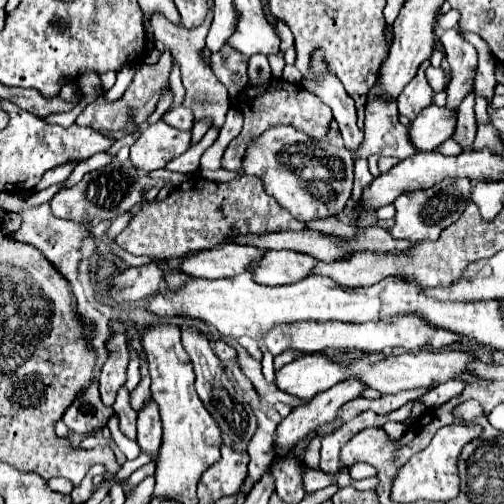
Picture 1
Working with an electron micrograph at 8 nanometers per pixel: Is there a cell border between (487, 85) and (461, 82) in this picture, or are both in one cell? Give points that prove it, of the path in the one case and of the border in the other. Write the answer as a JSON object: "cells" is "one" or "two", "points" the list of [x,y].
{"cells":"two","points":[[461,30],[461,34],[464,36],[464,39],[466,39],[468,43],[471,43],[476,48],[477,51],[478,64],[474,83],[474,92]]}

